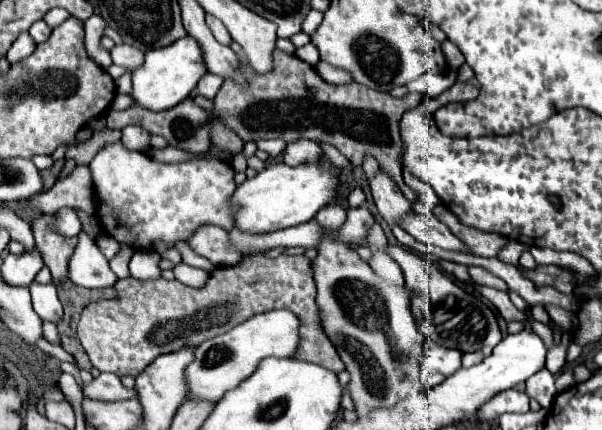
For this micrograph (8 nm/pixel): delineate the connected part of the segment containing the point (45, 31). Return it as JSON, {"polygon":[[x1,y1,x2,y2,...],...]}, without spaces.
{"polygon":[[41,19,36,21,32,27,29,29,30,35,32,35,32,39,36,41,36,43,42,43,42,41,46,41,48,37,50,37,50,33,52,33,52,29,44,23,44,20]]}

